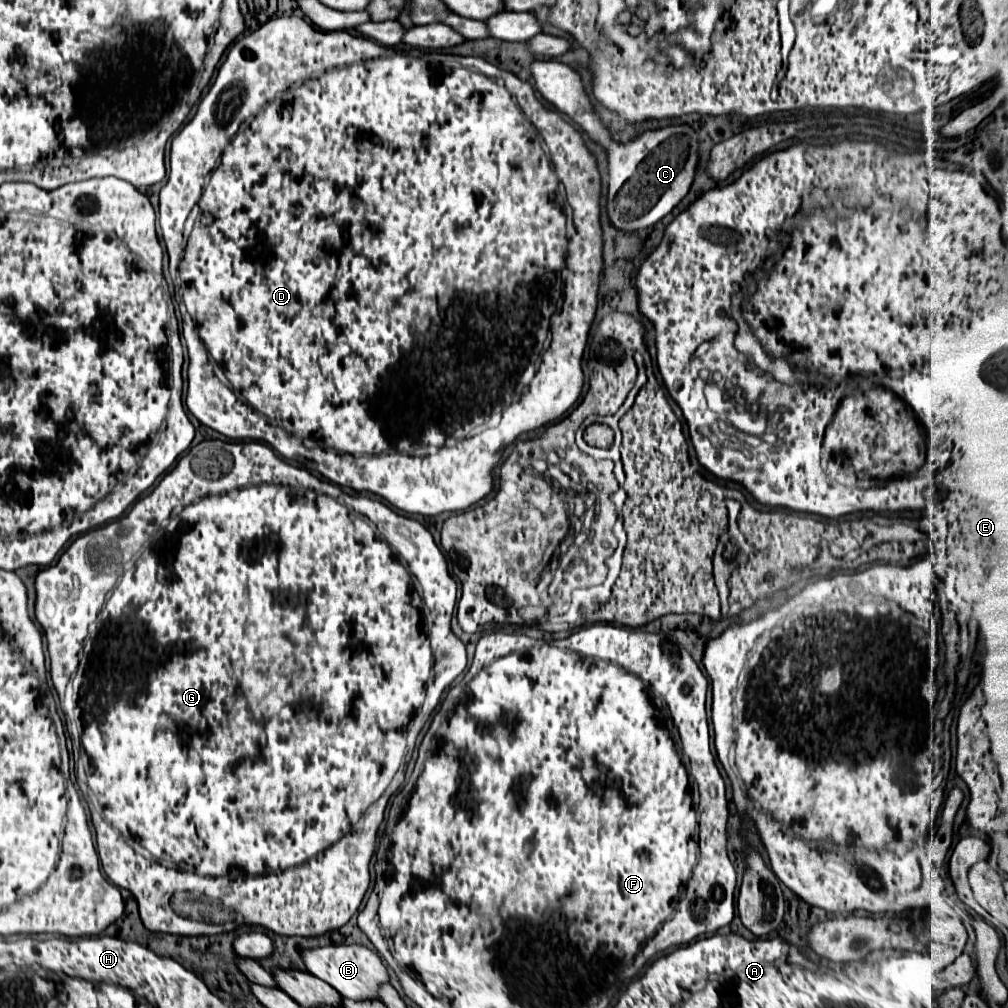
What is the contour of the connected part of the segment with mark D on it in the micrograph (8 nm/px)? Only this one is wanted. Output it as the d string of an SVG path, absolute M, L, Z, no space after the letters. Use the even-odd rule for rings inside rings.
M277 17L277 19L271 19L271 21L267 21L267 23L265 23L265 25L263 25L263 27L259 27L259 29L257 29L257 31L253 31L253 33L249 33L249 35L245 35L245 37L243 37L243 39L239 39L239 41L237 41L237 43L235 43L235 45L233 45L233 47L231 47L231 49L229 49L229 53L227 53L227 57L225 57L225 61L223 61L223 65L221 65L221 67L219 67L219 71L217 71L217 77L215 77L215 81L213 81L213 85L211 85L211 89L209 89L209 93L207 93L207 95L205 95L205 97L203 97L203 99L201 99L201 103L199 103L199 107L197 107L197 113L195 113L195 117L193 117L193 119L191 119L191 121L189 121L189 123L187 123L187 125L185 125L185 127L183 127L183 129L181 129L181 131L179 131L179 133L177 133L177 135L175 135L175 137L173 137L173 141L171 141L171 167L169 167L169 179L167 179L167 183L165 183L165 185L163 185L163 187L161 187L161 193L159 193L159 225L161 225L161 231L163 231L163 241L165 241L165 245L166 245L166 246L167 246L167 248L166 248L166 249L167 249L167 253L168 253L168 256L169 256L169 271L170 271L170 274L171 274L171 276L172 276L172 277L173 277L173 279L176 279L176 278L177 278L177 277L178 277L178 272L179 272L179 275L181 275L181 279L183 279L183 303L185 303L185 307L187 307L187 311L189 311L189 313L185 313L185 311L183 311L183 313L181 313L181 317L183 317L183 337L185 337L185 343L187 343L187 351L188 351L188 355L189 355L189 368L188 368L188 369L187 369L187 383L189 383L189 389L187 389L187 397L185 397L185 403L187 403L187 409L189 409L189 411L191 411L191 413L193 413L193 415L195 415L195 417L197 417L197 419L199 419L199 421L201 421L201 423L203 423L203 425L207 425L207 427L211 427L211 429L215 429L215 431L219 431L219 433L221 433L221 435L225 435L225 437L229 437L229 439L253 439L253 441L263 441L263 443L267 443L267 445L271 445L271 447L273 447L273 449L275 449L275 451L277 451L277 453L279 453L279 455L281 455L281 457L285 457L285 459L291 459L291 461L297 461L297 463L301 463L301 465L305 465L305 467L307 467L307 469L313 469L313 471L317 471L317 473L319 473L319 475L323 475L323 477L325 477L325 479L329 479L329 481L331 481L331 483L337 483L337 485L341 485L341 487L351 487L351 489L355 489L355 491L369 491L369 493L375 493L375 495L379 495L379 497L383 497L383 499L384 499L384 500L385 500L385 501L387 501L387 503L391 503L391 505L393 505L393 507L395 507L395 508L397 508L397 509L399 509L399 510L401 510L401 511L405 511L405 513L411 513L411 515L439 515L439 513L445 513L445 511L463 511L463 509L467 509L467 507L471 507L471 505L473 505L473 503L477 503L477 501L479 501L479 499L483 499L483 497L485 497L485 495L489 495L489 493L491 493L491 487L493 487L493 479L491 479L491 471L493 471L493 467L495 467L495 465L497 465L497 463L499 463L499 457L501 457L501 453L503 453L503 449L505 449L505 447L507 447L507 445L509 445L509 443L513 443L513 441L515 441L515 439L517 439L517 437L519 437L519 435L521 435L521 433L527 433L527 431L533 431L533 429L537 429L537 427L541 427L541 425L545 425L545 423L549 423L549 421L551 421L551 419L555 419L555 417L561 417L561 415L563 415L563 411L567 411L567 409L569 409L569 407L571 407L571 405L573 405L573 401L575 401L575 399L577 399L577 397L579 397L579 393L581 393L581 387L583 387L583 371L581 371L581 357L583 357L583 349L585 349L585 343L587 343L587 335L589 335L589 327L591 327L591 321L593 321L593 315L595 315L595 309L597 309L597 289L599 289L599 275L601 275L601 265L603 265L603 257L601 257L601 249L603 249L603 239L601 239L601 225L599 225L599 191L601 191L601 179L599 179L599 171L597 171L597 163L595 163L595 157L593 157L593 155L591 155L591 153L589 153L589 151L587 151L587 147L585 147L585 143L583 143L583 139L581 139L581 135L579 135L579 133L577 133L577 131L575 131L575 129L573 129L573 127L571 127L571 125L569 125L569 123L567 123L567 121L565 121L565 119L561 119L561 115L559 115L559 113L557 113L557 111L551 111L551 109L547 109L547 107L543 107L543 105L541 105L541 101L540 101L540 99L539 99L539 97L538 97L538 96L537 96L537 97L536 97L536 93L535 93L535 89L534 89L534 87L533 87L533 86L532 86L532 85L531 85L531 84L530 84L530 83L527 83L527 81L521 81L521 79L517 79L517 77L515 77L515 75L513 75L513 73L511 73L511 72L508 72L508 71L504 71L504 70L501 70L501 69L499 69L499 68L498 68L498 67L497 67L497 66L495 66L495 65L493 65L493 64L491 64L491 63L489 63L489 62L488 62L488 61L486 61L486 60L485 60L485 59L483 59L483 58L481 58L481 57L475 57L475 56L467 56L467 64L466 64L466 58L465 58L465 57L462 57L462 56L455 56L455 55L443 55L443 53L435 53L435 59L433 59L433 55L431 55L431 53L423 53L423 57L421 57L421 55L419 55L419 57L411 57L411 55L391 55L391 57L383 57L383 47L381 47L381 45L377 45L377 43L375 43L375 41L371 41L371 39L369 39L369 38L365 38L365 37L362 37L362 36L357 36L357 35L352 35L352 34L351 34L351 33L347 33L347 31L319 31L319 29L315 29L315 27L313 27L313 25L311 25L311 23L307 23L307 21L305 21L305 19L301 19L301 17ZM497 78L501 78L501 79L503 79L503 81L505 81L505 87L503 87L503 85L497 85L497 83L495 83L495 79L497 79ZM543 141L545 141L545 145L547 145L547 147L549 147L549 155L551 155L551 161L553 161L553 167L555 167L555 171L553 171L553 169L551 169L551 165L549 165L549 161L547 161L547 157L545 157L545 153L543 153ZM207 175L211 175L211 179L209 179L209 183L207 183L207 186L206 186L206 188L205 188L205 189L204 189L204 190L205 190L205 191L203 191L203 183L205 183L205 177L207 177ZM559 181L561 181L561 183L563 183L563 185L565 185L565 191L567 191L567 201L569 201L569 205L571 205L571 209L573 209L573 225L575 225L575 231L577 231L577 235L575 235L575 237L573 237L573 239L571 239L571 241L569 241L569 249L567 249L567 237L565 237L565 223L567 223L567 217L565 217L565 209L563 209L563 207L565 207L565 197L563 197L563 195L561 195L561 193L559 193ZM199 197L201 197L201 203L199 203L199 205L201 205L201 213L199 213L199 217L197 217L197 225L195 225L195 227L193 227L193 231L191 231L191 237L189 237L189 241L187 241L187 247L185 247L185 263L181 263L181 267L179 267L179 264L180 264L180 257L181 257L181 254L182 254L182 253L183 253L183 223L185 223L185 219L187 219L187 215L189 215L189 213L191 213L191 210L192 210L192 209L193 209L193 205L195 205L195 203L197 203L197 201L199 201ZM561 295L563 295L563 305L561 305L561 309L559 309L559 311L555 311L555 309L557 309L557 303L559 303L559 299L561 299ZM549 319L551 319L551 335L553 335L553 339L551 339L551 345L549 345L549 349L547 349L547 351L545 351L545 353L544 353L544 354L542 354L542 357L541 357L541 364L540 364L540 366L539 366L539 369L538 369L538 371L537 371L537 372L536 372L536 374L535 374L535 377L533 377L533 381L531 381L531 383L529 383L529 386L528 386L528 387L527 387L527 389L524 389L524 390L523 390L523 392L522 392L522 393L523 393L523 397L519 397L519 399L515 399L515 401L513 401L513 395L515 395L515 391L517 391L517 389L519 389L519 387L521 387L521 385L519 385L519 383L521 383L521 375L523 375L523 365L521 365L521 359L523 359L523 349L525 349L525 343L545 343L545 337L547 337L547 329L549 329ZM209 355L211 355L211 357L213 357L213 359L215 359L215 363L217 363L217 365L219 365L219 367L221 367L221 369L223 369L223 373L225 373L225 377L227 377L227 381L229 381L229 383L231 383L231 387L233 387L233 389L235 389L235 391L239 391L239 393L241 393L241 397L243 397L243 401L239 401L239 399L237 399L237 395L235 395L235 393L233 393L233 389L231 389L231 387L229 387L229 385L225 385L225 383L223 383L223 381L221 381L221 379L219 379L219 377L217 377L217 375L215 375L215 367L213 367L213 361L211 361L211 357L209 357ZM495 407L501 407L501 419L499 419L499 425L497 425L497 427L487 427L487 423L489 423L489 417L491 417L491 413L493 413L493 411L495 411ZM305 437L311 437L311 439L315 439L315 441L319 441L319 443L323 443L323 445L325 445L325 447L331 447L331 449L335 449L335 451L325 451L325 449L323 449L323 447L315 447L315 449L309 449L309 447L305 447L305 445L303 445L303 439L305 439Z

